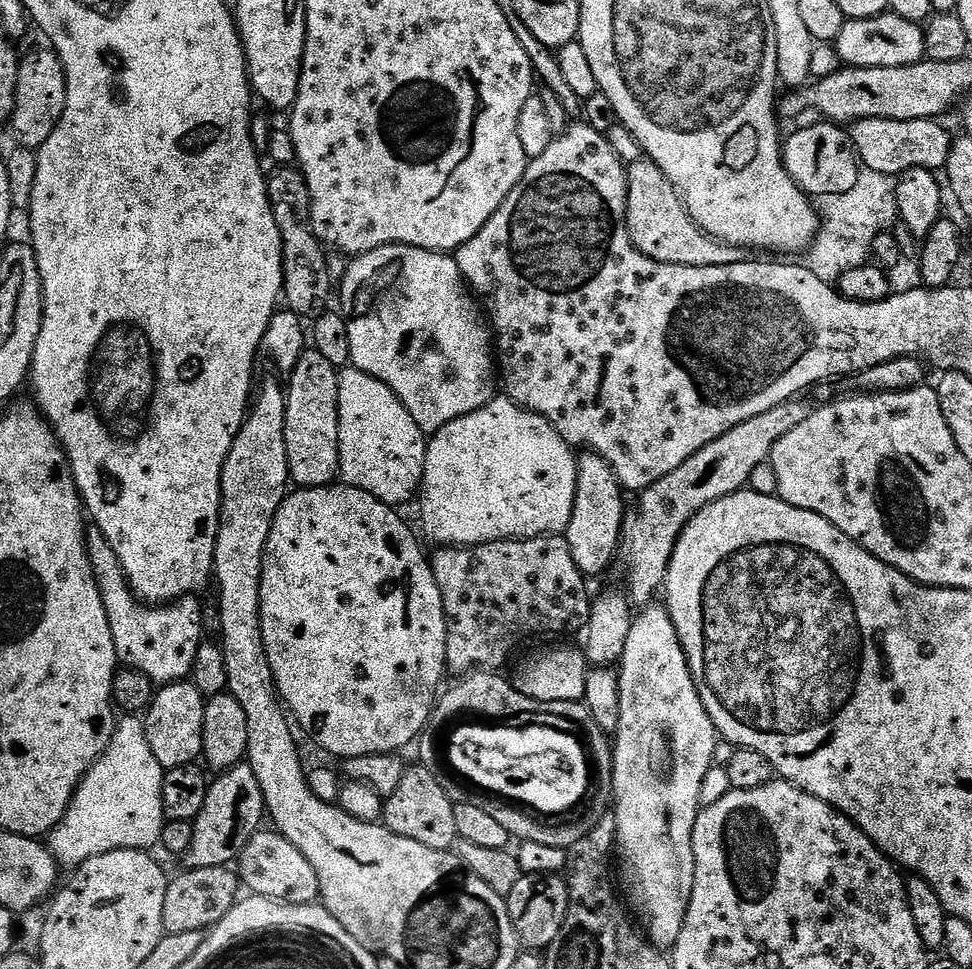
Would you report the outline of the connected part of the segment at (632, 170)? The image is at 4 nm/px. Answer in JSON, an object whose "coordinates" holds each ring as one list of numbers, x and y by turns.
{"coordinates":[[639,158,627,165,628,197,626,198,626,226,630,234,630,242,637,252,646,254,646,258,654,258,654,262,673,264,674,266,714,266,718,262,716,256,717,241,707,236,690,218,684,201,676,193,676,188,658,170,654,161]]}

